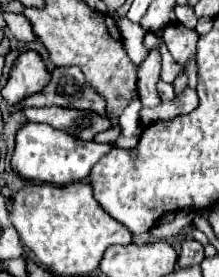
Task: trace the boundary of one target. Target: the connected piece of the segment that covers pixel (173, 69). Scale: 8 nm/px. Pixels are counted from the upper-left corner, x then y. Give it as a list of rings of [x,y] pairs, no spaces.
[[[160,44],[160,52],[162,52],[162,80],[172,84],[174,78],[182,72],[182,66],[174,62],[174,58],[170,56],[170,52],[166,50],[164,44]]]

